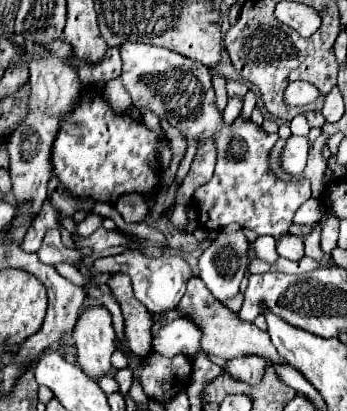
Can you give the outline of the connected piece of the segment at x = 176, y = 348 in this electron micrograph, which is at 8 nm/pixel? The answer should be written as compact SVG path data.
M179 316L157 332L157 336L151 340L151 352L161 356L195 354L199 350L199 340L201 330L189 318Z

